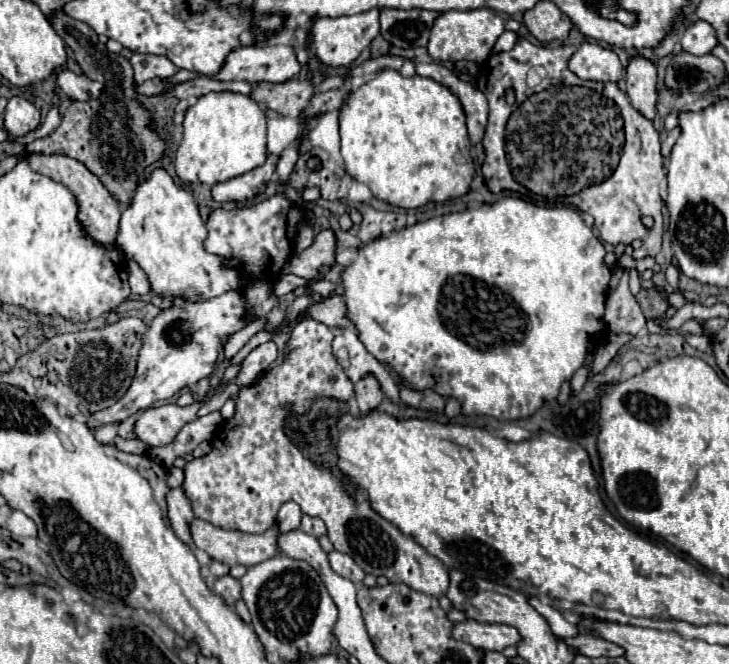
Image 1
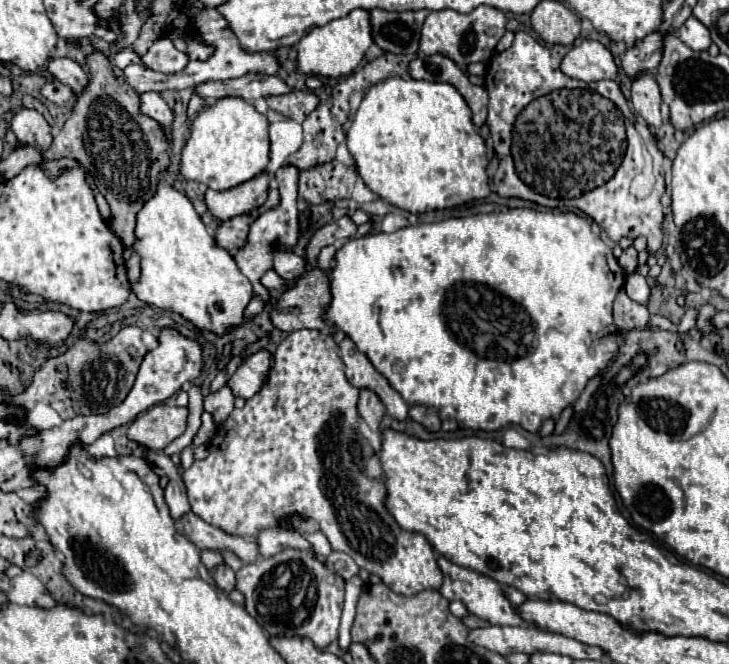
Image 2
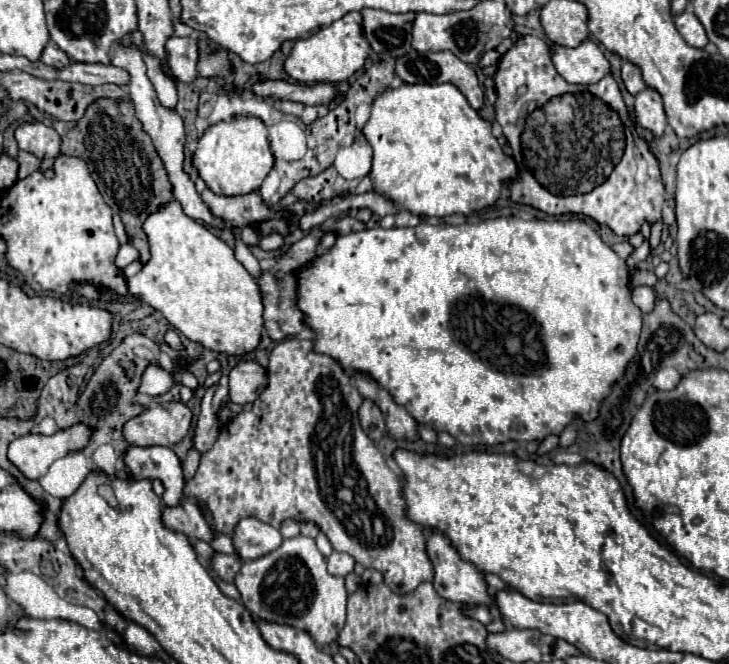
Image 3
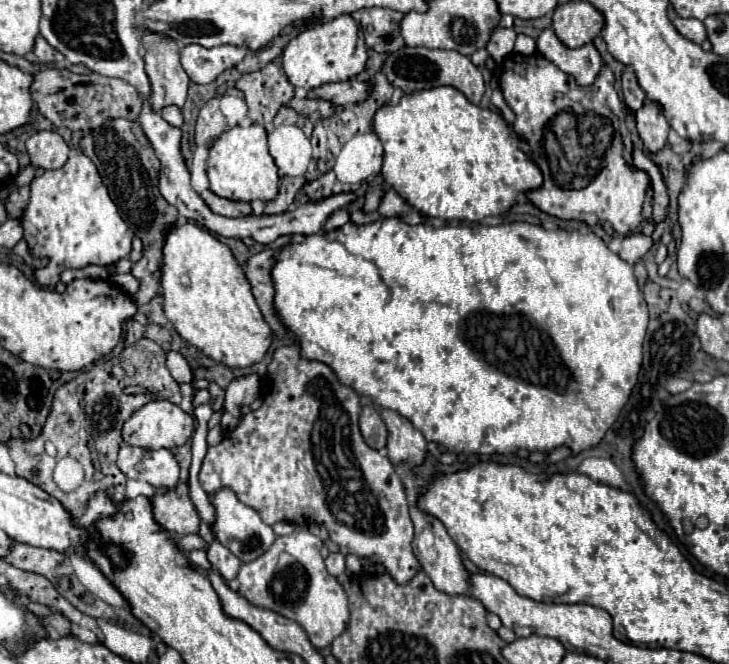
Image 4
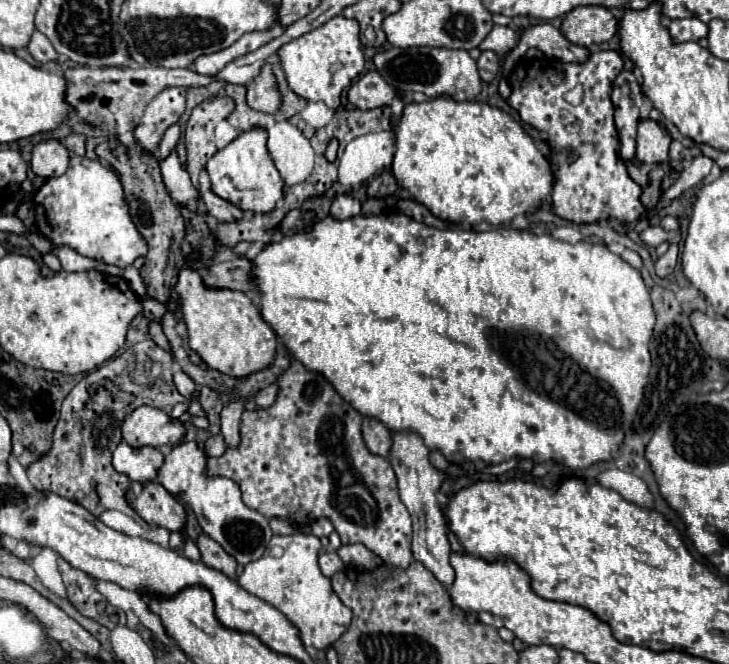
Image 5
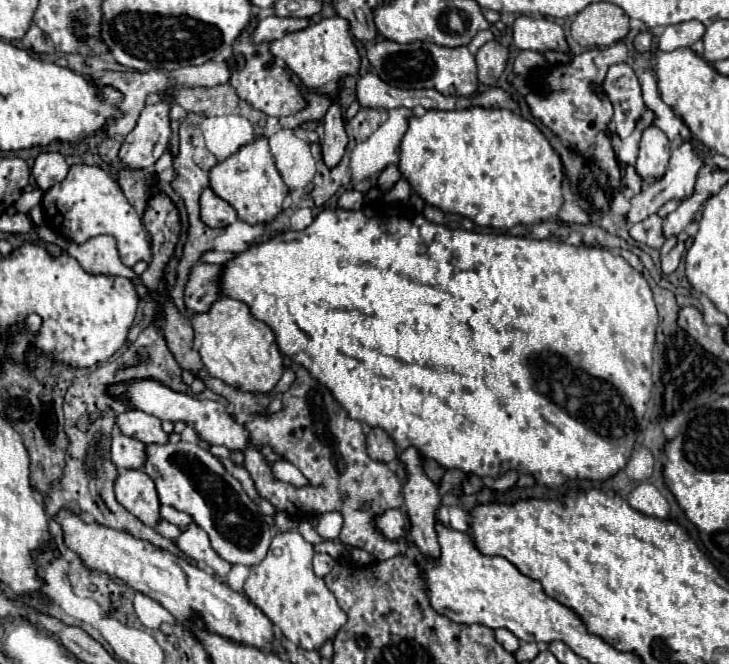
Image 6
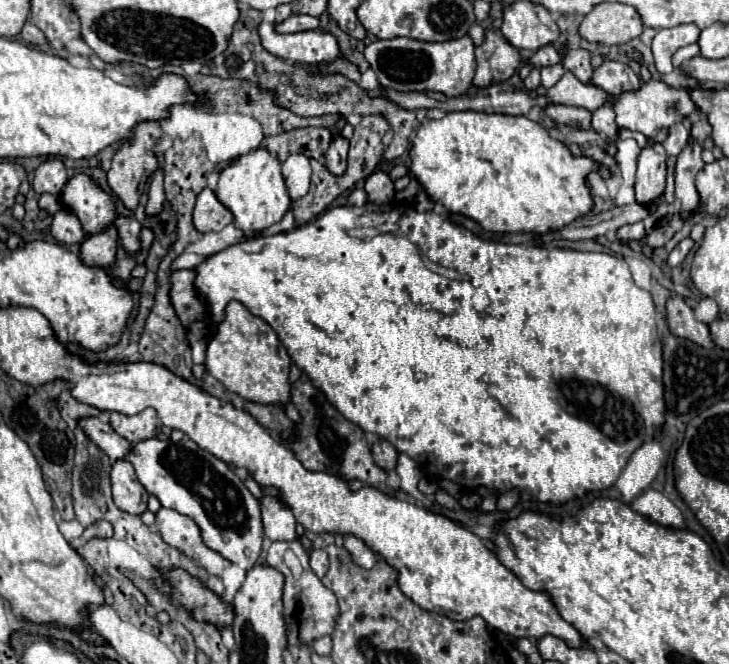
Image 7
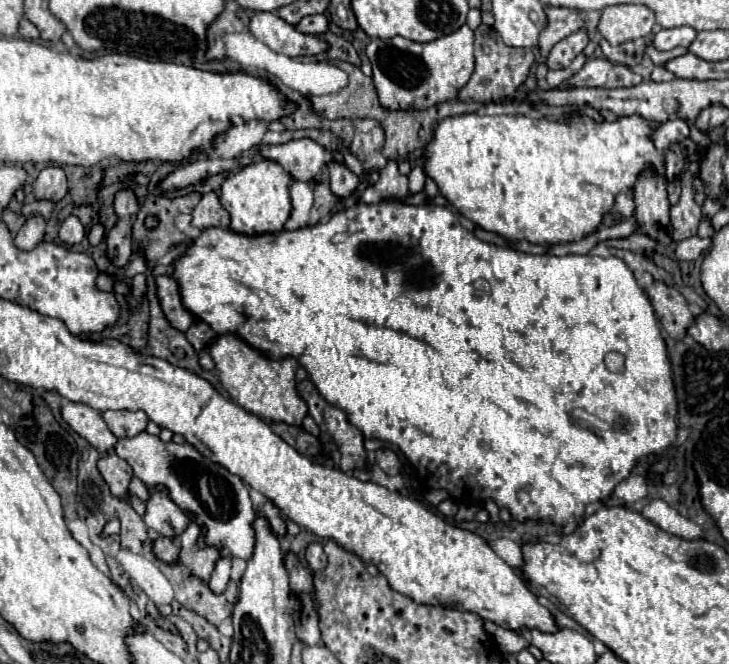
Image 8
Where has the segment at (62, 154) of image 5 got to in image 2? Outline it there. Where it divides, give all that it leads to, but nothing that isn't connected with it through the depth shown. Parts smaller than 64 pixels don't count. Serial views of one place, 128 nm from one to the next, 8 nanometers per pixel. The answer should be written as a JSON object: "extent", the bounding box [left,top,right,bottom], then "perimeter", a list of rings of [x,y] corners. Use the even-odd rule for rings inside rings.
{"extent":[10,108,54,154],"perimeter":[[[28,108],[20,110],[12,118],[10,126],[12,126],[12,132],[16,134],[16,138],[24,146],[30,146],[30,144],[36,142],[36,148],[40,150],[40,154],[44,154],[48,150],[48,146],[52,144],[54,128],[36,110],[28,110]]]}

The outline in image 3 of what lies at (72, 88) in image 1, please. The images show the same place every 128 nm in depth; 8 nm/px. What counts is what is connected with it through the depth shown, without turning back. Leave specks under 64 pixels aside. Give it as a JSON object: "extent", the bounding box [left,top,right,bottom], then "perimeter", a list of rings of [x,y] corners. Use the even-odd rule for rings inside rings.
{"extent":[40,44,70,68],"perimeter":[[[48,44],[40,56],[40,60],[44,64],[50,64],[50,66],[56,66],[56,68],[62,68],[62,66],[68,66],[70,64],[70,58],[60,50],[60,48],[54,48],[52,44]]]}

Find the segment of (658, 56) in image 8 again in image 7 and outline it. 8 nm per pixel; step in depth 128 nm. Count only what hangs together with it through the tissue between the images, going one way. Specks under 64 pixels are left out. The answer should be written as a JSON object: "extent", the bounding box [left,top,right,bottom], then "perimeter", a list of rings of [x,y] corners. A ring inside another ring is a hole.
{"extent":[674,44,700,68],"perimeter":[[[690,44],[690,46],[684,46],[684,48],[680,48],[676,54],[674,54],[674,66],[676,68],[680,68],[680,66],[684,66],[684,62],[688,62],[692,56],[696,56],[700,52],[700,48],[696,46],[696,44]]]}

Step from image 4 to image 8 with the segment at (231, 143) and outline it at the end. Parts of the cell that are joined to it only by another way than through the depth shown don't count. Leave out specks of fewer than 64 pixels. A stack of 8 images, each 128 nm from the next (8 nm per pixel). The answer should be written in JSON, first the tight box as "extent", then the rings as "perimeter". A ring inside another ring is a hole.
{"extent":[222,160,290,236],"perimeter":[[[256,160],[242,170],[230,174],[222,184],[222,206],[230,212],[232,224],[230,230],[236,234],[246,236],[260,236],[260,234],[276,234],[284,230],[286,220],[290,218],[290,174],[272,160]]]}

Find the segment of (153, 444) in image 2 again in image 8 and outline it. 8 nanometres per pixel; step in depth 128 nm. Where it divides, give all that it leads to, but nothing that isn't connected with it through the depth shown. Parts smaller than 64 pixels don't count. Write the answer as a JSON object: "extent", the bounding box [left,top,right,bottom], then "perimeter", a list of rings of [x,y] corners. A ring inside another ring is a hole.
{"extent":[102,410,148,438],"perimeter":[[[106,410],[102,412],[102,418],[106,426],[112,430],[116,438],[126,438],[126,436],[136,436],[144,432],[148,424],[148,416],[142,410],[130,412],[130,410]]]}

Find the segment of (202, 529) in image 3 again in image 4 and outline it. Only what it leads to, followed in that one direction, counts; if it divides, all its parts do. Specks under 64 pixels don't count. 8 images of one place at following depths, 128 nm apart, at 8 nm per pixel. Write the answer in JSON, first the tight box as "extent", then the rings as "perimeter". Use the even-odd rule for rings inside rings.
{"extent":[150,484,200,536],"perimeter":[[[178,484],[176,488],[166,492],[156,492],[150,498],[150,502],[154,520],[174,536],[186,536],[198,532],[200,520],[188,496],[186,484]]]}

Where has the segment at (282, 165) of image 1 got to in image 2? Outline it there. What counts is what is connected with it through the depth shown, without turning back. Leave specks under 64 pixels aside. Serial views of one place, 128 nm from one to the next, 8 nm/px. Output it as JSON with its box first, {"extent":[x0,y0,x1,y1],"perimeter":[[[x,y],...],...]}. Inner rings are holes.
{"extent":[234,166,300,318],"perimeter":[[[286,166],[286,168],[280,168],[276,172],[276,180],[280,184],[280,204],[274,208],[274,210],[268,210],[264,212],[262,216],[258,216],[252,224],[250,224],[250,232],[248,232],[248,240],[246,244],[238,250],[238,254],[234,256],[236,264],[240,266],[240,270],[248,276],[248,280],[254,284],[254,294],[256,298],[248,304],[244,316],[246,318],[254,318],[256,314],[260,314],[264,310],[264,304],[268,302],[268,290],[260,284],[260,276],[272,268],[272,244],[274,242],[282,242],[288,250],[296,244],[298,236],[300,236],[300,226],[298,226],[298,206],[296,206],[296,196],[298,196],[298,170],[294,166]]]}

